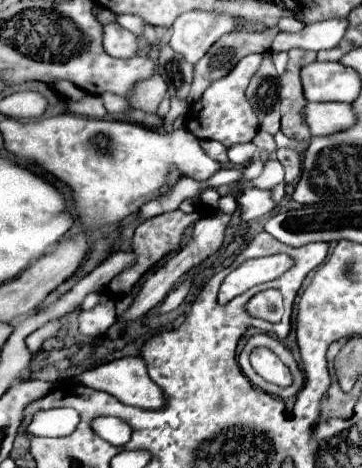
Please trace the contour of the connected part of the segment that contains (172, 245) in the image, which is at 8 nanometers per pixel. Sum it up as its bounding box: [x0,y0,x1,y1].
[107,211,203,295]

